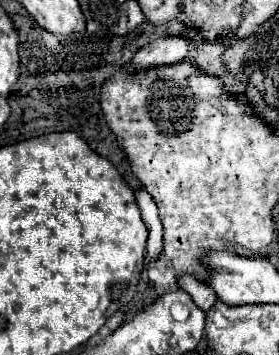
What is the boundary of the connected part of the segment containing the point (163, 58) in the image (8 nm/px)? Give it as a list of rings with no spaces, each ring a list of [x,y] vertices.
[[[158,36],[136,52],[136,56],[132,58],[132,70],[144,70],[150,66],[174,64],[178,60],[184,60],[192,42],[194,40],[186,36]]]

